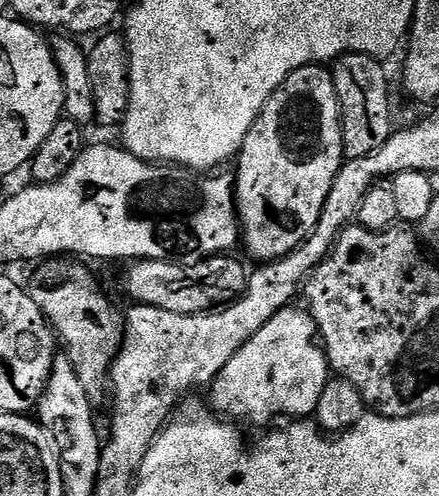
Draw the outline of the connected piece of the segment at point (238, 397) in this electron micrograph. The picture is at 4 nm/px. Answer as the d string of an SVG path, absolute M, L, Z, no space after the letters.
M291 304L276 312L276 316L272 316L272 320L260 332L256 332L256 336L252 336L252 340L248 340L248 344L244 344L244 348L240 348L240 352L236 352L236 356L232 356L232 360L228 360L226 367L218 373L209 391L209 405L219 415L238 424L247 422L250 426L266 426L277 418L306 420L317 411L320 396L324 396L324 388L331 381L332 371L318 337L318 326L314 317L310 315L309 309L297 310L296 307L297 305Z

